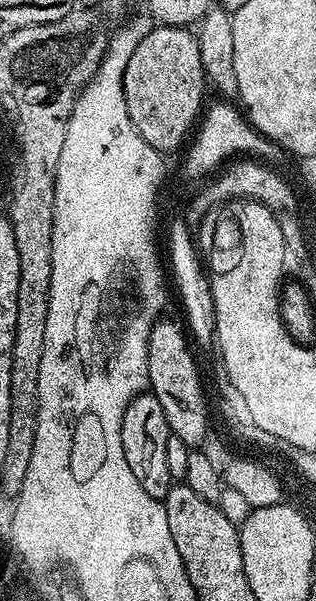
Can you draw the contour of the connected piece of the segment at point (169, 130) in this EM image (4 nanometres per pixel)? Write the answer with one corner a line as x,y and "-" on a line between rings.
154,26
147,37
135,45
135,53
131,53
123,73
123,93
131,125
135,125
147,145
162,153
180,152
186,146
191,132
198,126
205,91
207,80
203,61
199,61
197,36
184,26

